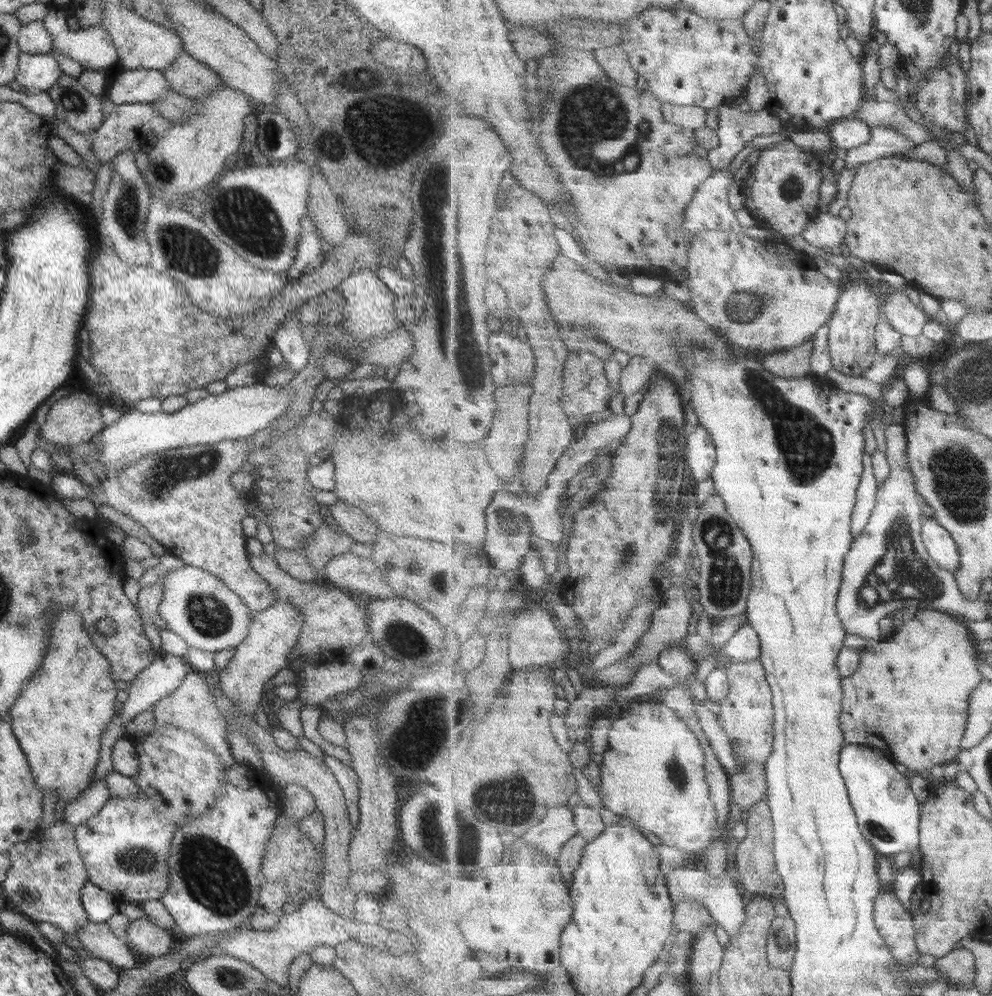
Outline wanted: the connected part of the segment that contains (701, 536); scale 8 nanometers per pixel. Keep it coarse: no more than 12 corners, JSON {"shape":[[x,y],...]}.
{"shape":[[716,491],[694,521],[699,602],[746,614],[752,544]]}

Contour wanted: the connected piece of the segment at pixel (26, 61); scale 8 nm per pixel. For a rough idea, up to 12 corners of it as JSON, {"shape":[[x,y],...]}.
{"shape":[[18,54],[15,82],[46,91],[62,73],[50,54]]}

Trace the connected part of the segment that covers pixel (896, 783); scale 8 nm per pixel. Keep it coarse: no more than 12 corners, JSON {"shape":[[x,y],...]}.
{"shape":[[847,744],[861,832],[891,857],[920,848],[922,807],[889,756]]}

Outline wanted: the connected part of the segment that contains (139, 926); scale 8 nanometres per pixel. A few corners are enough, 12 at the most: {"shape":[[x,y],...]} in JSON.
{"shape":[[147,918],[125,932],[133,952],[158,957],[173,951],[165,929]]}

